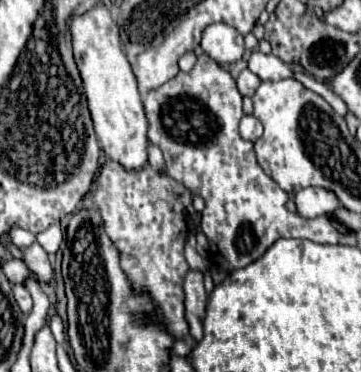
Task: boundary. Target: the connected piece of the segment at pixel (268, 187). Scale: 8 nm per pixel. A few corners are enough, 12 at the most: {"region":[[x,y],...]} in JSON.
{"region":[[207,54],[143,100],[169,176],[205,200],[211,264],[279,238],[305,220],[239,136],[233,76]]}

